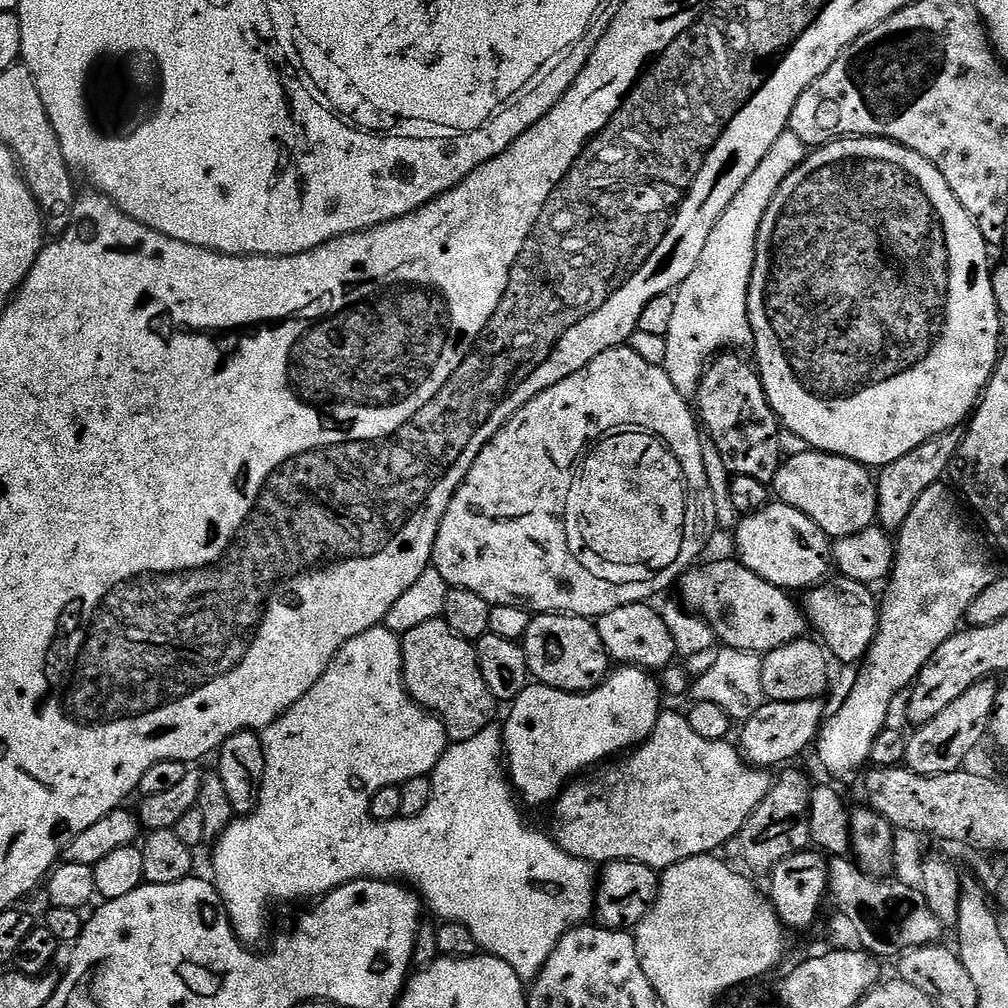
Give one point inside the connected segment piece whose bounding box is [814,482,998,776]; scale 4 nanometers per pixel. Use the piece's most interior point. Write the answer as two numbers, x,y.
942,564

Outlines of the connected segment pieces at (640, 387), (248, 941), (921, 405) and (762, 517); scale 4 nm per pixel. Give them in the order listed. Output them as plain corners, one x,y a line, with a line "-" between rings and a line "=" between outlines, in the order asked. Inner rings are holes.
627,346
606,350
598,354
594,362
582,366
582,370
570,374
570,378
562,378
562,382
550,386
526,406
522,406
522,410
515,412
505,422
504,429
481,450
466,478
456,488
450,506
438,526
431,567
436,568
442,578
446,578
449,586
474,590
474,594
486,598
488,604
519,604
536,614
595,618
610,610
618,610
618,606
651,601
651,596
666,591
671,584
673,587
703,557
700,555
703,554
712,531
718,528
714,494
711,493
706,478
704,446
705,441
689,401
678,394
678,390
674,390
674,382
670,382
663,368
650,366
650,362
638,358
638,354
634,354
634,350
-
651,504
664,508
660,512
660,520
653,524
648,520
640,520
636,513
646,511
=
376,625
368,631
364,631
356,638
347,641
340,648
339,654
332,660
330,666
324,672
322,678
310,688
290,710
286,710
280,715
270,727
263,729
262,739
264,741
264,757
266,758
266,774
260,787
260,802
256,805
256,810
249,816
241,816
233,819
231,826
225,830
215,841
216,853
212,856
212,876
214,887
219,899
228,912
228,920
232,924
232,930
245,946
256,946
256,943
264,936
264,931
268,928
268,907
272,900
277,900
280,904
288,904
291,900
312,900
319,901
321,898
333,892
336,888
341,888
344,884
349,884
355,880
395,880
411,886
418,893
421,901
436,916
441,916
441,921
453,920
459,924
464,924
470,934
478,942
478,946
487,955
494,958
502,958
506,966
514,969
514,974
525,982
536,979
536,975
542,970
546,958
554,950
554,946
574,927
584,926
593,919
596,906
596,881
598,872
593,865
586,860
579,860
566,850
559,848
551,835
535,832
532,828
524,825
524,816
520,813
521,805
514,795
514,789
510,783
510,777
506,771
504,738
502,728
499,723
493,722
486,726
474,738
469,740
457,740
451,745
452,749
444,756
444,744
446,737
444,734
444,724
438,717
421,708
411,696
408,695
407,688
404,687
404,665
401,662
402,642
397,633
390,631
384,625
-
444,756
444,765
437,770
436,763
-
428,776
432,782
432,797
430,806
422,810
422,814
417,816
405,816
399,820
376,820
372,816
372,799
374,794
378,794
383,788
395,788
406,783
410,778
=
846,136
833,138
830,143
819,145
815,150
809,151
801,164
794,169
786,182
778,186
778,194
774,194
774,202
766,210
762,218
762,226
758,230
758,242
756,243
756,257
754,258
754,270
750,278
750,290
748,291
748,313
750,314
750,326
752,327
752,344
756,348
755,367
760,373
760,381
766,390
766,398
772,409
776,411
776,418
787,431
793,432
798,438
808,443
809,449
818,452
829,452
835,456
845,456
851,460
857,460
862,465
872,470
885,468
890,462
902,458
902,454
910,454
914,446
922,446
930,438
934,438
943,432
950,432
963,425
971,417
975,407
980,403
980,398
987,388
992,372
996,369
996,361
999,360
1002,351
1000,345
1000,322
1002,315
995,304
994,289
991,286
993,265
988,265
989,241
980,233
976,222
966,214
962,202
954,198
954,190
942,178
939,170
933,166
922,154
910,150
901,144
895,144
893,140
883,140
881,136
=
770,502
757,512
741,515
734,534
735,559
774,586
785,590
807,590
816,587
829,575
830,537
794,506

